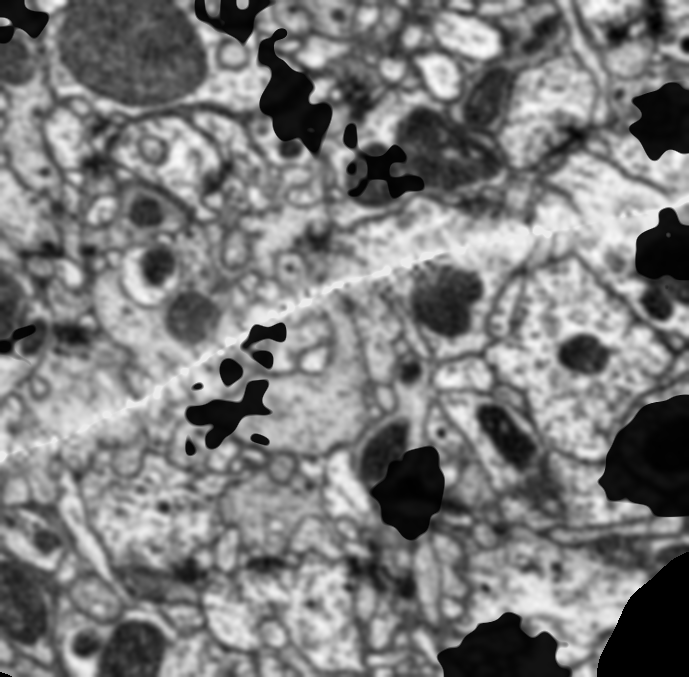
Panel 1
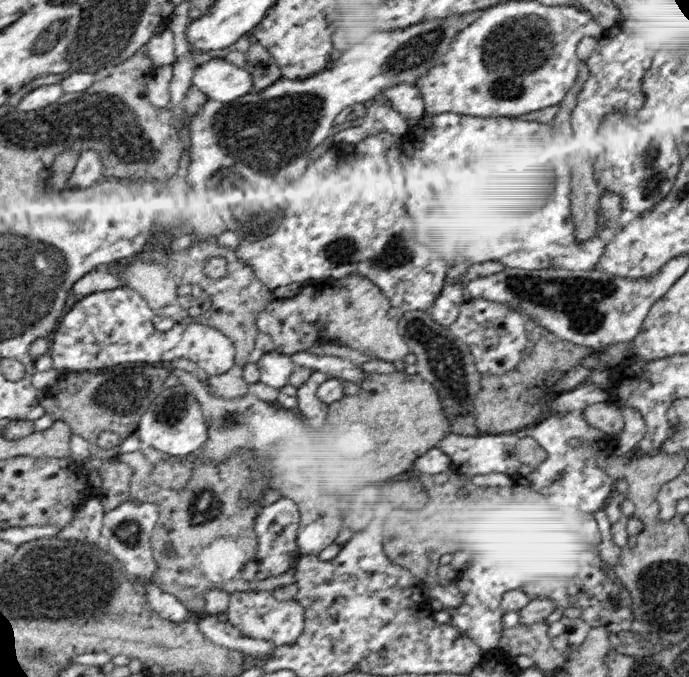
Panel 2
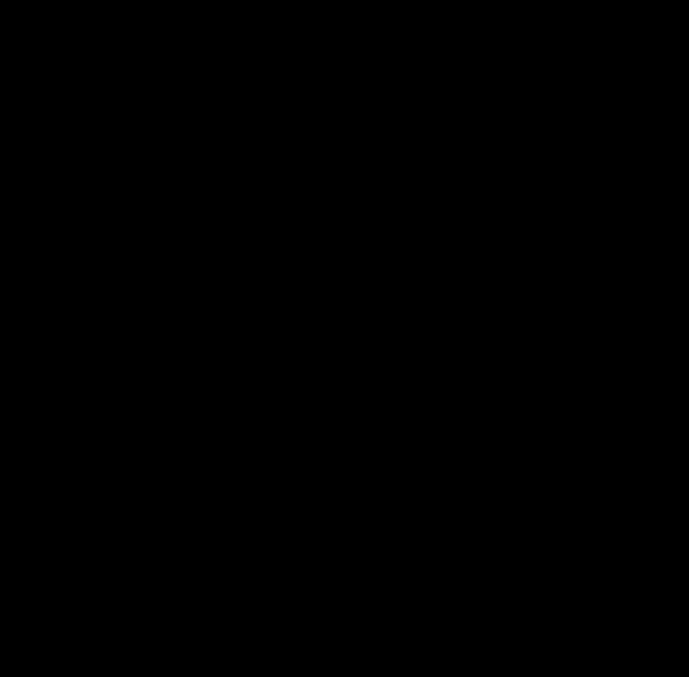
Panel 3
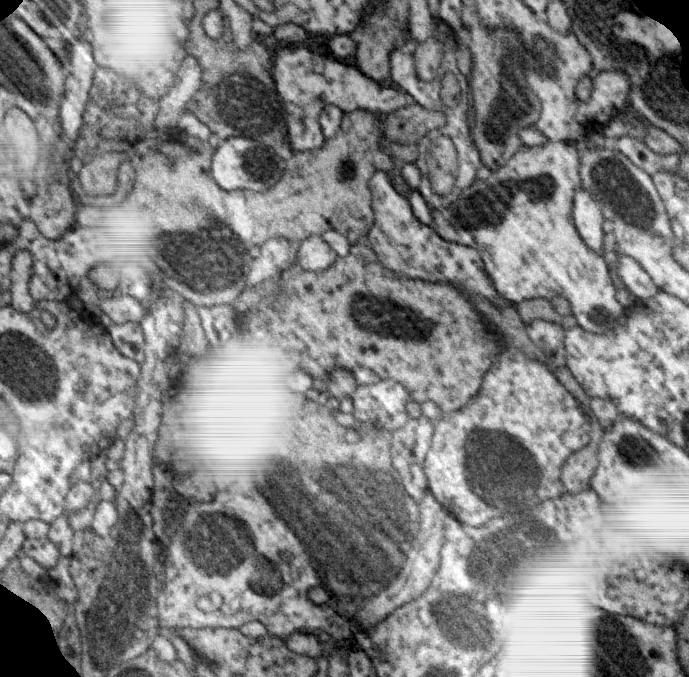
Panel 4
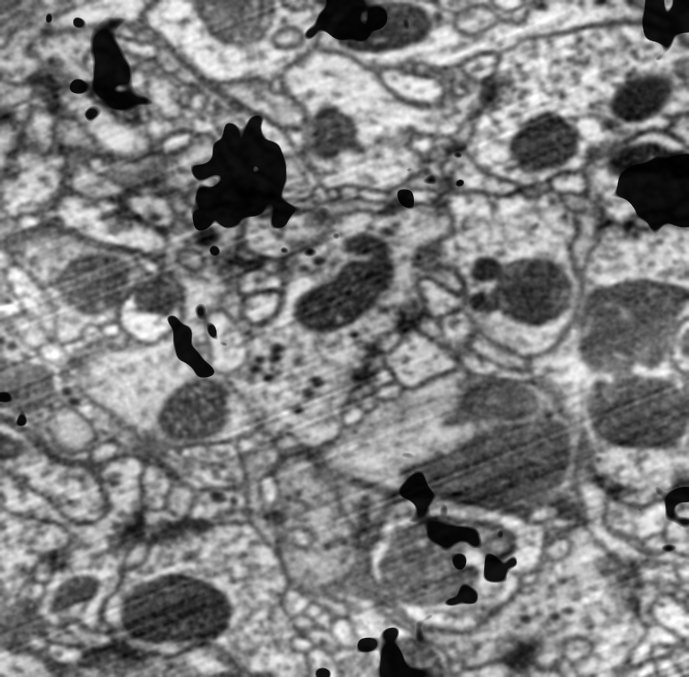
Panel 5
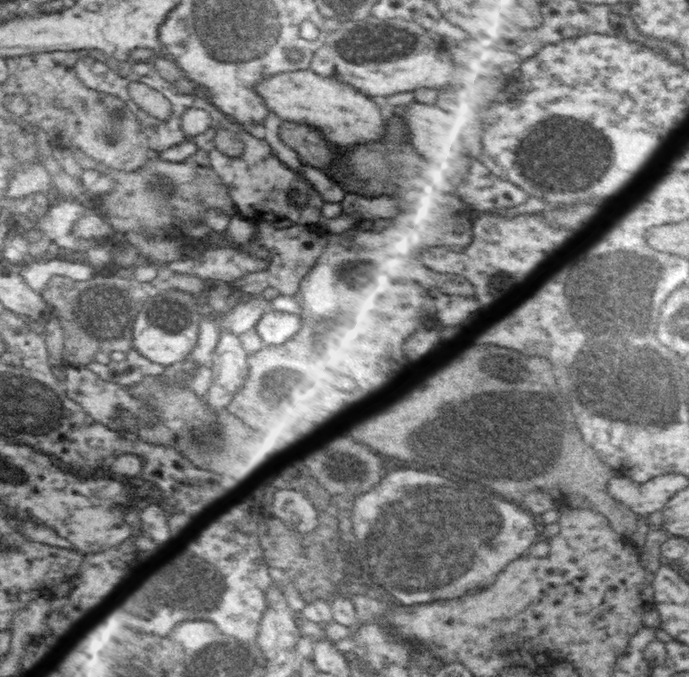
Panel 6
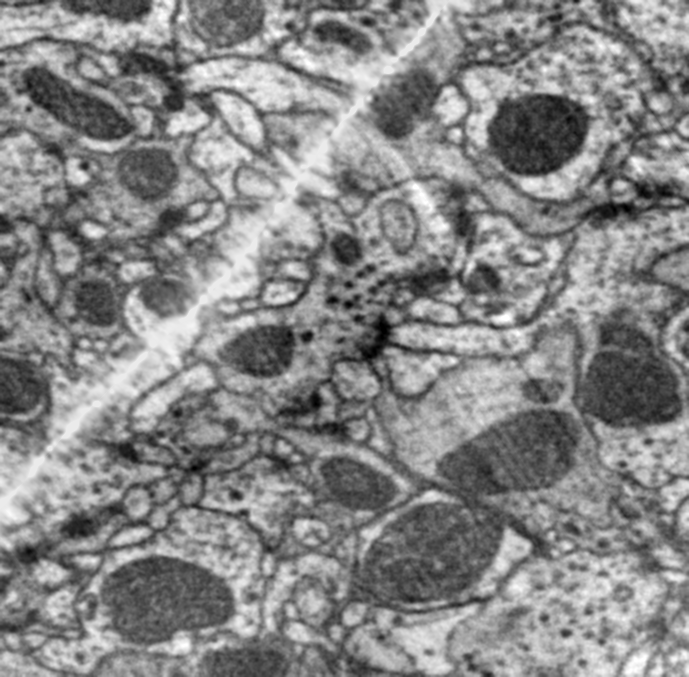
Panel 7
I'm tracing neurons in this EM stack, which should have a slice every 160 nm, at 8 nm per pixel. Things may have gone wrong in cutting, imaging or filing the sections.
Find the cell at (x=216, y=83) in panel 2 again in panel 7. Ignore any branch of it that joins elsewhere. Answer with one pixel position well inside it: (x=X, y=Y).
(x=450, y=108)

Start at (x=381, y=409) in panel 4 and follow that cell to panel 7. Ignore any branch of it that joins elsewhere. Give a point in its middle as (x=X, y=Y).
(x=411, y=374)

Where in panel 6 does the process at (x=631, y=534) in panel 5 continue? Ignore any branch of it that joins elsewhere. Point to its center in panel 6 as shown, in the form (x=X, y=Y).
(x=642, y=499)

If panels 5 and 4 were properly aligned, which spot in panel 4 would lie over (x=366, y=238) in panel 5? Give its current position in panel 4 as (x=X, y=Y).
(x=438, y=296)

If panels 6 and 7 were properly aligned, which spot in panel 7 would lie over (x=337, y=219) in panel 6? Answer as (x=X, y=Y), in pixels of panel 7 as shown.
(x=337, y=190)

